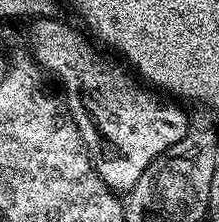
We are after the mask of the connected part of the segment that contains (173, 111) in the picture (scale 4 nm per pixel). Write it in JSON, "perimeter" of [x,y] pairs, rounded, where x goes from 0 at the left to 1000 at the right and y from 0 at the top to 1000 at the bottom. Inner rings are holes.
{"perimeter":[[[187,81],[142,113],[155,117],[137,131],[132,198],[155,270],[196,315],[233,311],[283,360],[306,486],[342,514],[393,486],[429,541],[429,581],[374,581],[393,667],[443,707],[429,766],[507,851],[589,860],[721,698],[872,590],[863,518],[808,450],[671,392],[607,324],[479,257],[502,248],[370,126],[333,131],[251,81]]]}

